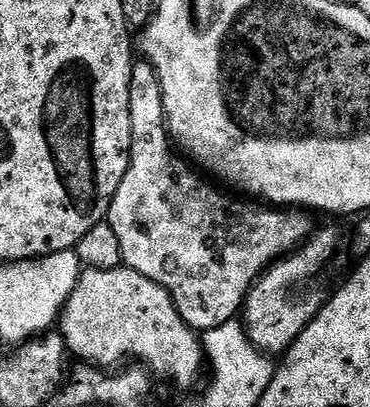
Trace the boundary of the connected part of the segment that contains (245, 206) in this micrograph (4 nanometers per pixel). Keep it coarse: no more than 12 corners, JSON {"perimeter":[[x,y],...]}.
{"perimeter":[[131,67],[123,265],[190,329],[236,320],[312,214],[240,199],[173,148]]}

